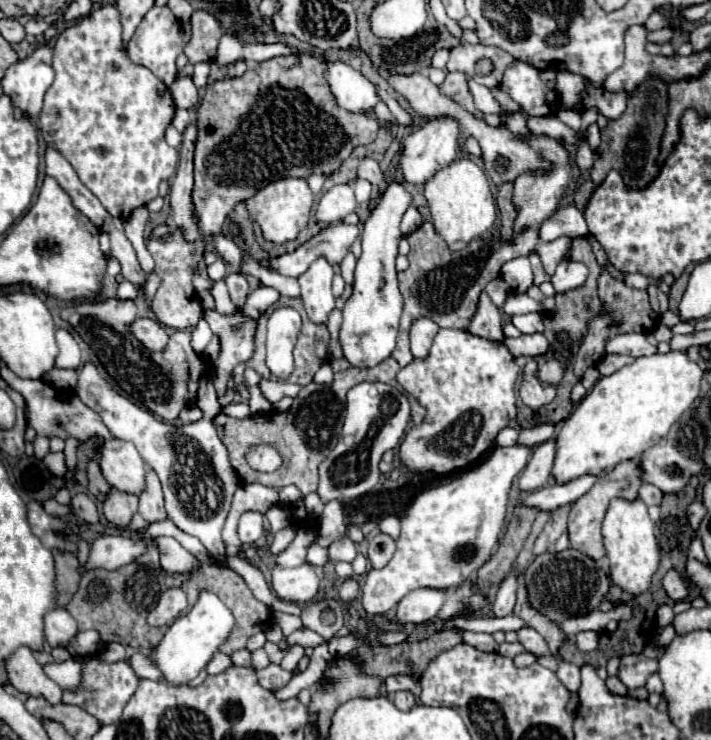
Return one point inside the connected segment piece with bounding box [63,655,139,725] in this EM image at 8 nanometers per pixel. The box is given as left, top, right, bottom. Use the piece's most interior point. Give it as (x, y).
(105, 688)

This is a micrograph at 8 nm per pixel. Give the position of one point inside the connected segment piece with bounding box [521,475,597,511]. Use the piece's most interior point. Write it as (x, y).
(559, 494)

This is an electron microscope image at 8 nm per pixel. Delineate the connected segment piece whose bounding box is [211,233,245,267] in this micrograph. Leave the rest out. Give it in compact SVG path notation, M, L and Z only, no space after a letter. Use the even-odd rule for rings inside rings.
M219 233L219 235L213 235L211 241L213 241L213 245L215 245L215 253L217 253L225 263L229 263L229 265L233 265L233 267L241 267L241 265L243 265L245 251L243 251L233 239L229 239L229 237L225 237L225 235Z

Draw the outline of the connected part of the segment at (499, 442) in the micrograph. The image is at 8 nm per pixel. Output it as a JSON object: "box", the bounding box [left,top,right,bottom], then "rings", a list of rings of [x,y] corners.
{"box":[495,427,519,447],"rings":[[[505,427],[497,439],[495,439],[495,445],[497,447],[511,447],[517,443],[517,435],[519,435],[519,429],[517,427]]]}

